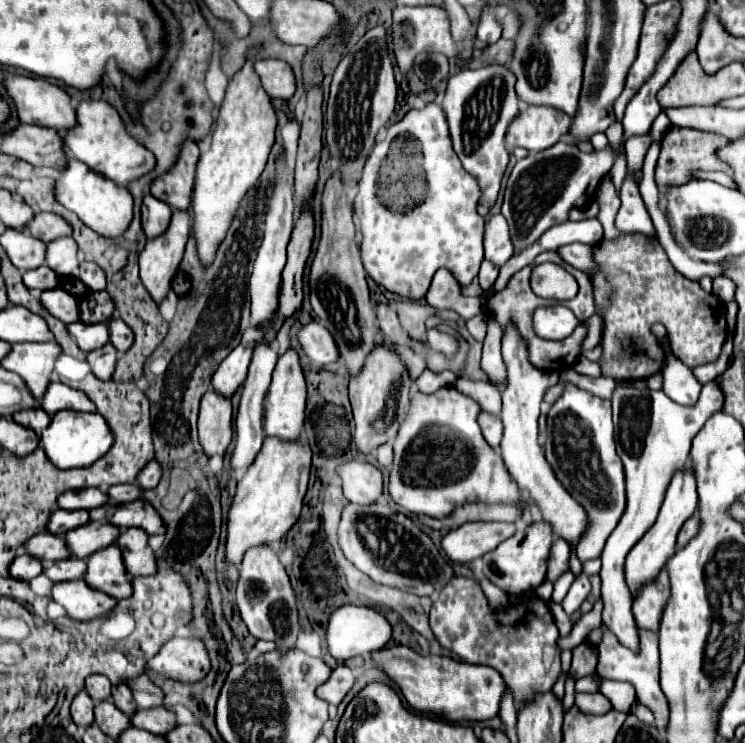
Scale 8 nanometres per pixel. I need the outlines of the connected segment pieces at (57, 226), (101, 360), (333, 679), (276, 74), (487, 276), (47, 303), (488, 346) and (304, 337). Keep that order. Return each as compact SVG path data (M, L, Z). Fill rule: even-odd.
M39 213L39 215L35 215L27 223L27 227L23 227L23 231L31 233L35 239L41 239L45 243L49 243L51 239L63 237L63 235L71 235L69 223L65 223L65 219L55 215L55 213Z
M111 343L87 353L87 363L91 365L91 373L99 379L111 379L111 371L115 369L117 351L111 347Z
M339 665L337 669L333 669L331 677L317 689L317 697L331 705L339 705L347 691L353 687L353 681L353 671L347 665Z
M277 59L255 61L253 71L259 75L261 85L269 97L289 99L295 93L295 77L285 61L277 61Z
M483 261L481 271L477 275L479 277L479 283L481 283L481 289L489 289L491 283L497 279L497 275L499 275L499 267L493 265L493 263L489 263L489 261Z
M49 289L49 291L43 291L41 293L41 305L59 321L63 323L73 323L73 321L79 321L79 305L77 305L77 299L73 295L69 295L67 291L63 289Z
M487 319L487 337L483 343L483 357L481 357L481 369L487 373L489 381L493 385L505 385L507 383L507 367L501 355L501 337L499 325L493 319Z
M315 321L301 327L301 331L297 333L297 343L303 349L303 353L317 365L329 365L339 357L331 333Z

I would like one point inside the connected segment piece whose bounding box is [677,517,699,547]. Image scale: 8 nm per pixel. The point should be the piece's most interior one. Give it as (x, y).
(690, 526)

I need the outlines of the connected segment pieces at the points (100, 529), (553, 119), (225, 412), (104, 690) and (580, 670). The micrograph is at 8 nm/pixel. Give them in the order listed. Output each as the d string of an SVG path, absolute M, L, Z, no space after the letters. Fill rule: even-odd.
M89 521L87 525L67 531L65 545L71 557L85 559L87 555L111 545L115 541L115 535L119 535L117 527L111 527L109 523L103 521Z
M523 107L519 119L507 131L507 145L539 153L567 137L569 129L571 119L563 111L555 111L553 107Z
M213 387L201 397L199 409L199 441L207 455L223 455L233 437L231 401Z
M89 675L85 679L85 691L91 695L93 701L103 701L111 697L111 681L105 675Z
M581 643L572 649L571 673L575 680L585 677L595 670L597 665L597 647L591 643Z

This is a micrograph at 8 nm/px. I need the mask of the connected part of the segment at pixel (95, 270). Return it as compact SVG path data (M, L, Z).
M81 261L79 263L79 279L91 289L91 291L101 291L105 289L105 273L99 265L89 263L89 261Z

